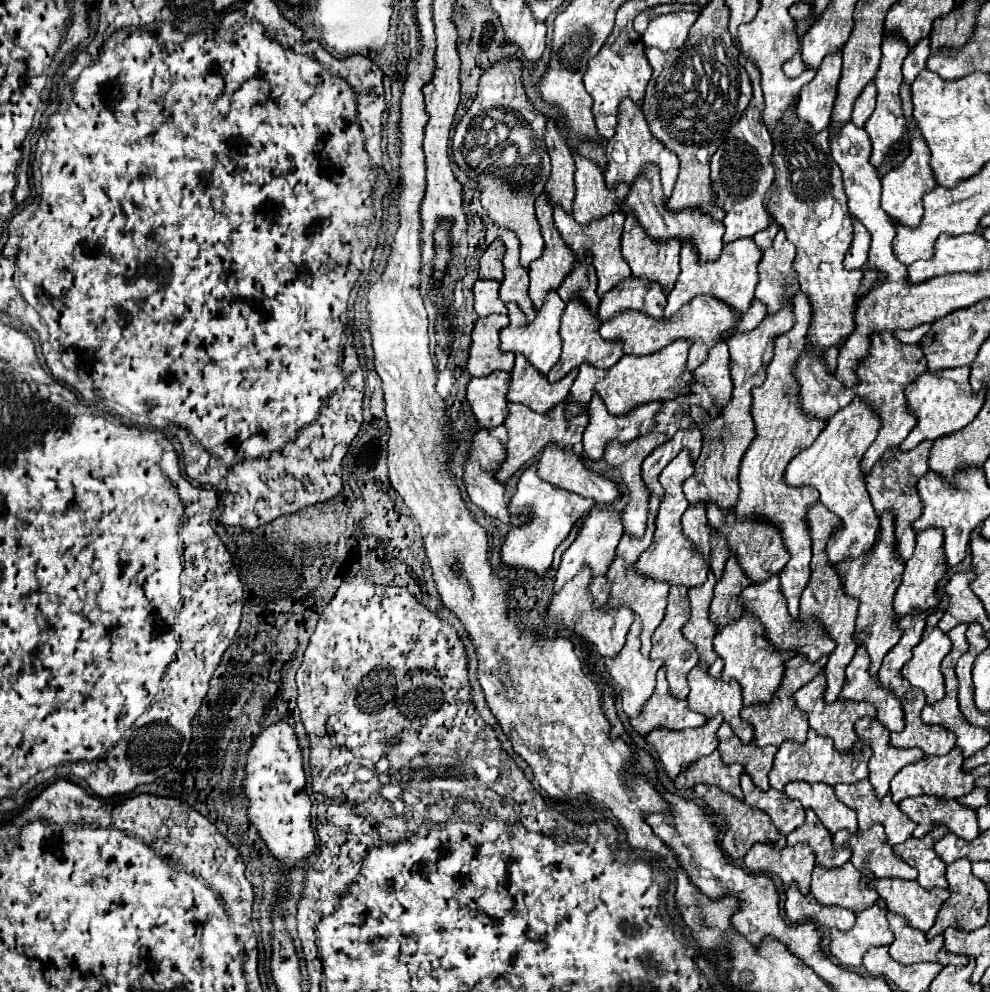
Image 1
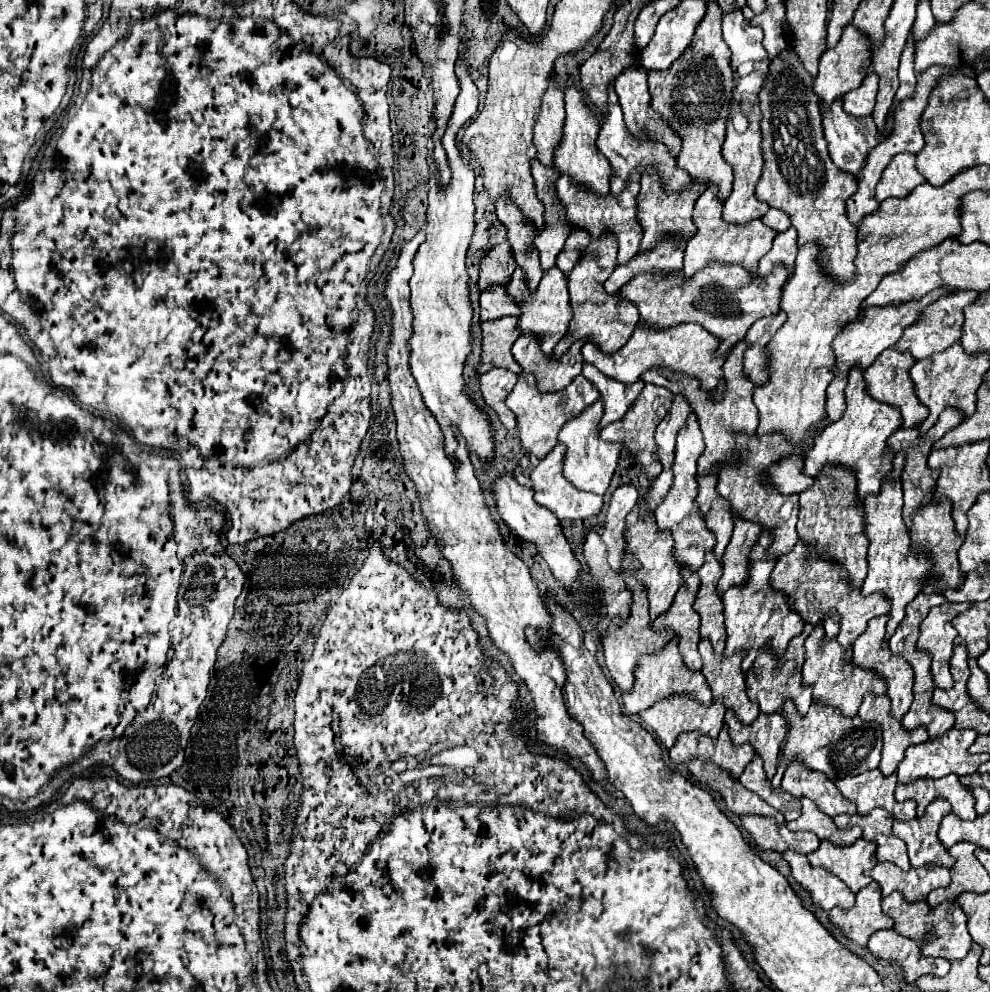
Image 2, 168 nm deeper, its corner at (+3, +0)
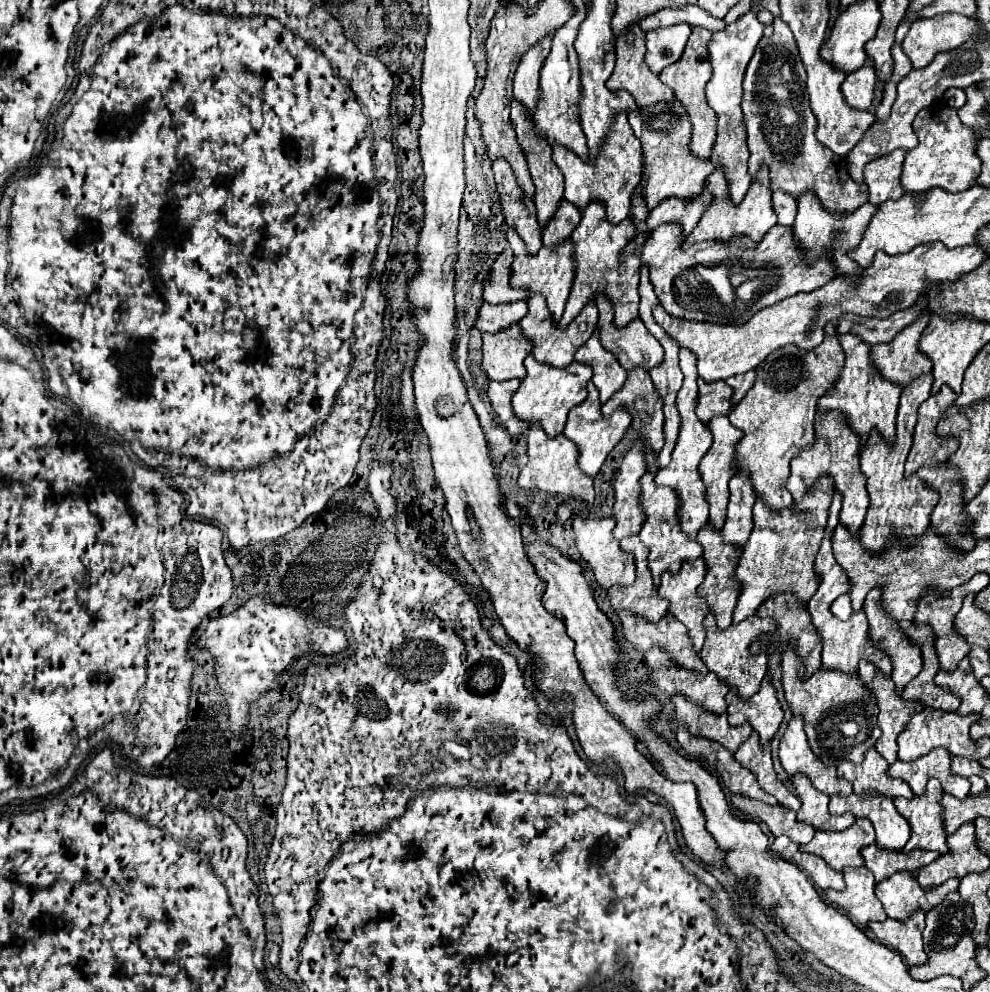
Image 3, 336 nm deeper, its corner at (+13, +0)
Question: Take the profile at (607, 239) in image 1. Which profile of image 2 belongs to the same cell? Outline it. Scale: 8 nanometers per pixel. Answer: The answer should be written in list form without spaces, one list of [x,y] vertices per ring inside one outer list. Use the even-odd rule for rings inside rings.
[[[640,171],[632,173],[626,191],[620,193],[618,197],[612,197],[612,195],[600,197],[600,195],[582,191],[580,187],[572,185],[568,175],[562,175],[556,183],[556,193],[564,207],[566,223],[570,223],[570,227],[574,227],[574,229],[588,231],[592,239],[596,239],[604,233],[612,233],[618,239],[618,257],[616,257],[618,265],[628,263],[628,259],[632,259],[632,255],[638,253],[638,245],[642,239],[640,225],[636,223],[636,195],[638,195],[638,191],[640,191]]]

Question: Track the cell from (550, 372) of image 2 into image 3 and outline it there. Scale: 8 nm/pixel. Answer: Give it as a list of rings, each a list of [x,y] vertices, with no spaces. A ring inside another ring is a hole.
[[[532,295],[528,299],[528,315],[520,321],[522,333],[532,339],[534,349],[532,349],[532,357],[540,359],[542,363],[548,363],[552,367],[568,367],[574,361],[574,353],[578,351],[578,347],[592,335],[592,331],[596,329],[598,323],[598,309],[596,303],[588,303],[582,313],[578,315],[578,319],[574,319],[574,323],[570,323],[570,327],[560,329],[558,323],[554,323],[554,319],[550,319],[548,307],[546,307],[546,299],[542,299],[542,295]]]

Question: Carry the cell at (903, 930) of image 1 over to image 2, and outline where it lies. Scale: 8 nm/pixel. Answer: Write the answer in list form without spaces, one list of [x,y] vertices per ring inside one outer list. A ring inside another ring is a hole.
[[[892,893],[882,899],[882,911],[894,919],[896,933],[904,935],[906,939],[916,939],[922,943],[920,955],[944,957],[948,961],[956,961],[956,959],[964,959],[964,955],[968,955],[972,947],[972,937],[968,935],[968,927],[966,927],[966,915],[954,903],[942,903],[940,907],[930,909],[926,901],[906,903],[900,893]],[[928,935],[934,935],[934,939],[930,941]]]

